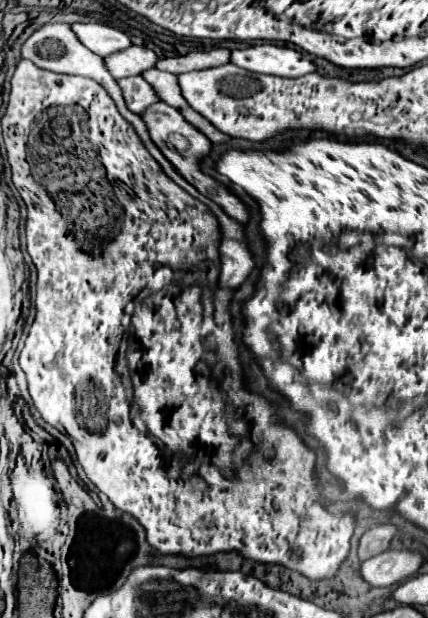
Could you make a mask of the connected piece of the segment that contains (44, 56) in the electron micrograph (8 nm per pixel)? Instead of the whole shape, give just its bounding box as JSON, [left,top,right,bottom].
[22,24,148,134]

